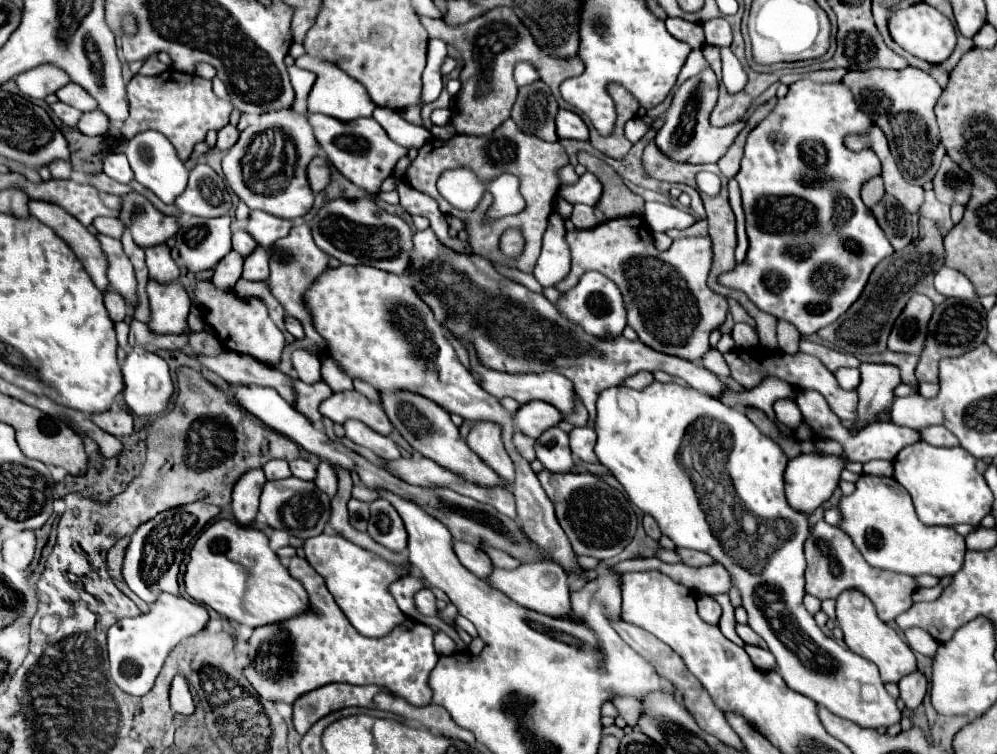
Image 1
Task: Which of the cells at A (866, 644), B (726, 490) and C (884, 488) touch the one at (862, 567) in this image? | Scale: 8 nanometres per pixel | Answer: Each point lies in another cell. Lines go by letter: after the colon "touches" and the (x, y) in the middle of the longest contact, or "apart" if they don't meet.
A: touches (870, 601)
B: touches (805, 560)
C: touches (866, 560)

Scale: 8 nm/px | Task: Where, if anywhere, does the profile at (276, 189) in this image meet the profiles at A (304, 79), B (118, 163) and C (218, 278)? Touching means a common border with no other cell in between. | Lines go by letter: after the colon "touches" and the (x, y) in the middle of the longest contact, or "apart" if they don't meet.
A: touches (298, 111)
B: apart
C: apart

